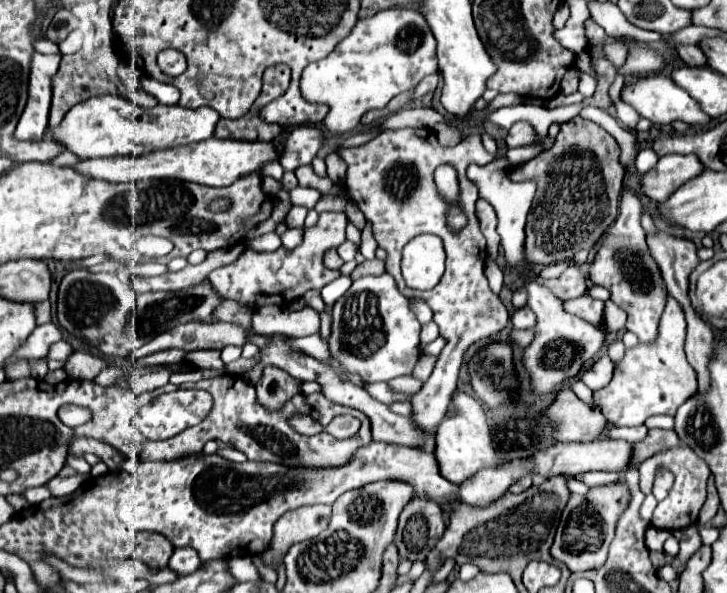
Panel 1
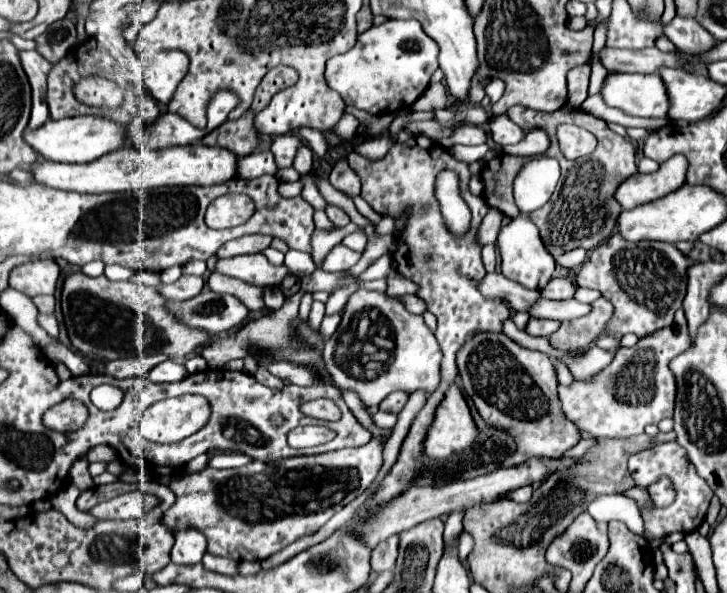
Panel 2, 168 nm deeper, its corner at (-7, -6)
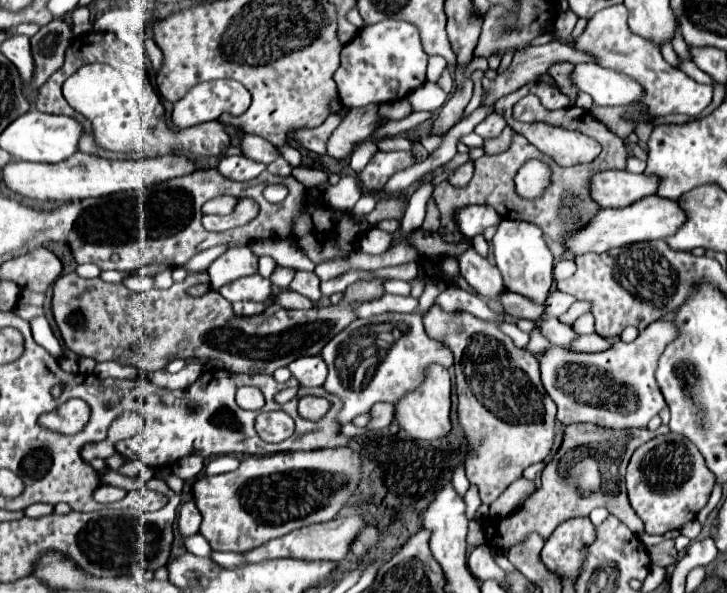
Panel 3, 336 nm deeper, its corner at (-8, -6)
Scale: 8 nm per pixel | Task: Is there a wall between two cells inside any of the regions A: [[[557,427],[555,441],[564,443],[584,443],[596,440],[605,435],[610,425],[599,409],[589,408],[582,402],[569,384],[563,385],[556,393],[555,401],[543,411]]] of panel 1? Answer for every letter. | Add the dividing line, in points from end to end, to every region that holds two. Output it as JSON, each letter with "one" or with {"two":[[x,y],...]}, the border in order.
{"A":"one"}

